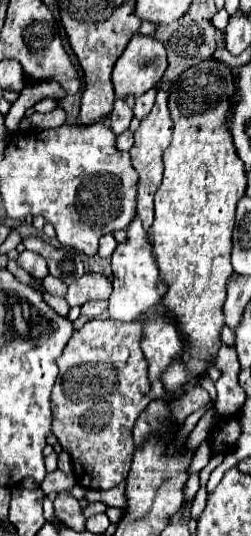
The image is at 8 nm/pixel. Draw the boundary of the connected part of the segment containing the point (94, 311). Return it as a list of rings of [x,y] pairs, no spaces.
[[[88,301],[82,305],[82,315],[84,317],[102,317],[106,313],[106,307],[108,307],[108,301]]]

